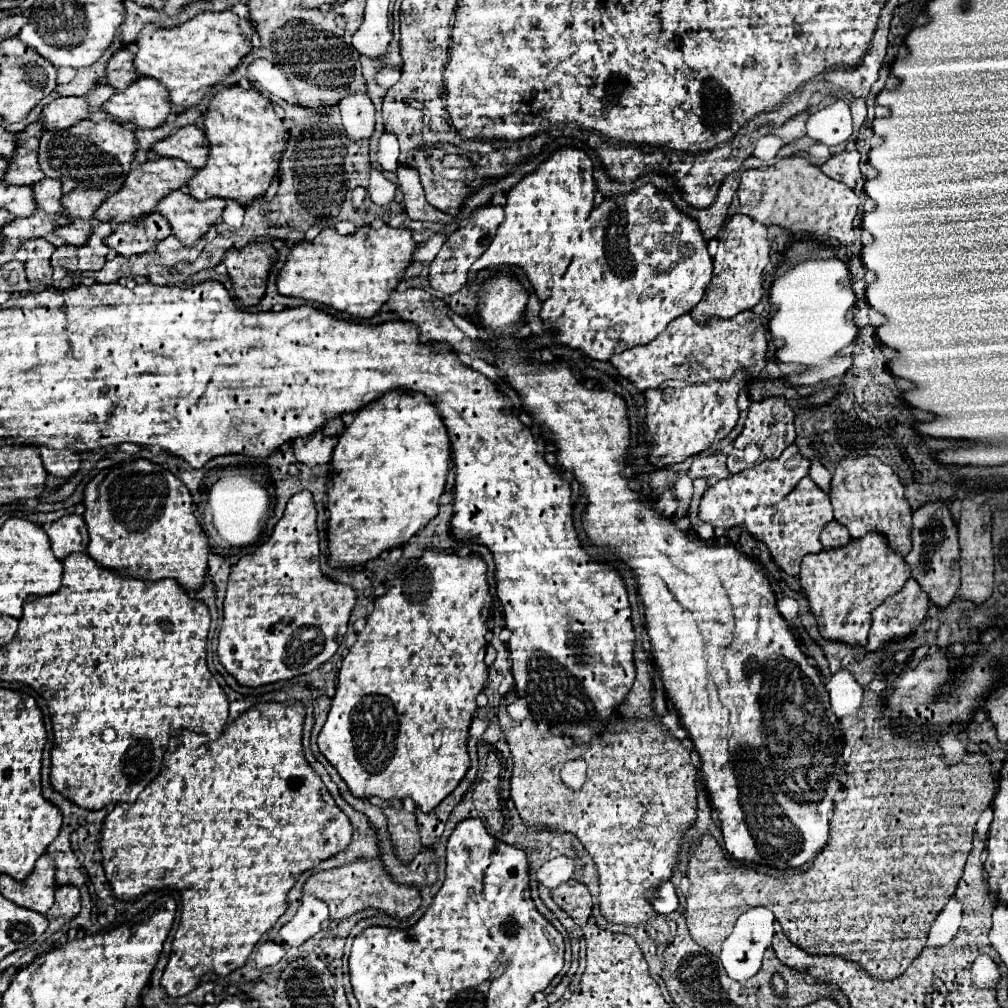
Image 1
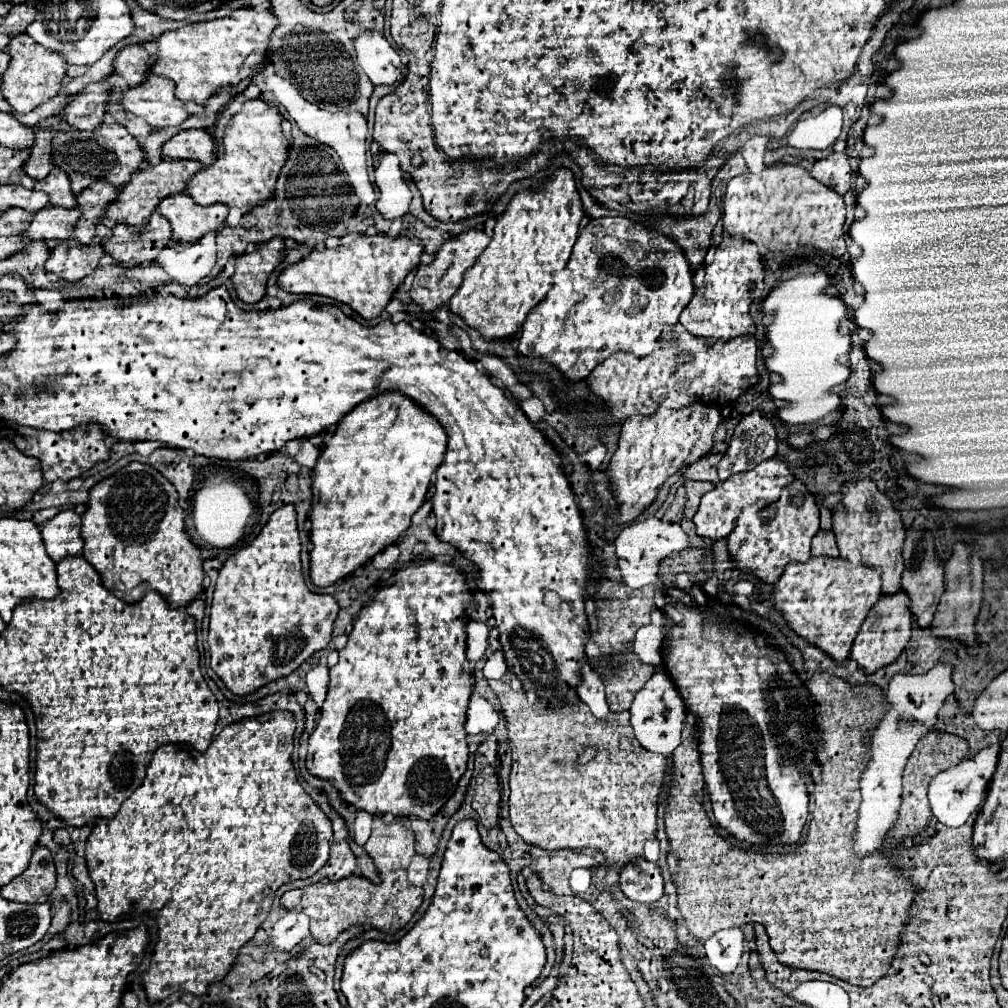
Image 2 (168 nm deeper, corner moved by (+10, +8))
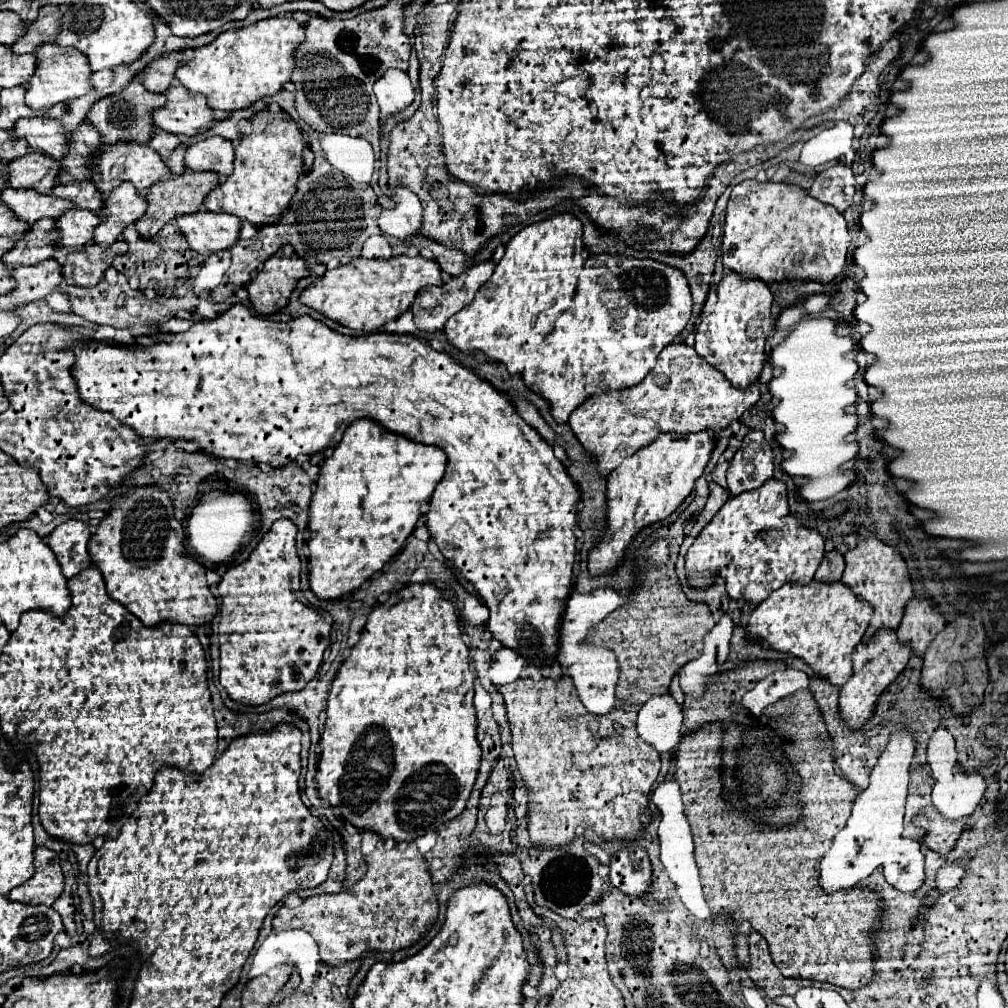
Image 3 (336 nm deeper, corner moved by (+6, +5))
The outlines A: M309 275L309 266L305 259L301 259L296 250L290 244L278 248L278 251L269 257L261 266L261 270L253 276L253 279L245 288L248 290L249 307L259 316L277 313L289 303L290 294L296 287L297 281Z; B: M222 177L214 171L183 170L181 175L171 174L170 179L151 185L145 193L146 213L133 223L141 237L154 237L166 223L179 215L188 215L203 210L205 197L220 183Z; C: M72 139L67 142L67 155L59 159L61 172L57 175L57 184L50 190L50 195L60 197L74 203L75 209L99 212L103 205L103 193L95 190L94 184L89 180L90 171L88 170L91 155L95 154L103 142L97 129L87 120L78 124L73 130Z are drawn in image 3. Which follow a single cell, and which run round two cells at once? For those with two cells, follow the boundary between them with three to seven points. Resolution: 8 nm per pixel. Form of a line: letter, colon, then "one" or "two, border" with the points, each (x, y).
A: one
B: one
C: two, border (88, 180), (77, 179), (57, 184)

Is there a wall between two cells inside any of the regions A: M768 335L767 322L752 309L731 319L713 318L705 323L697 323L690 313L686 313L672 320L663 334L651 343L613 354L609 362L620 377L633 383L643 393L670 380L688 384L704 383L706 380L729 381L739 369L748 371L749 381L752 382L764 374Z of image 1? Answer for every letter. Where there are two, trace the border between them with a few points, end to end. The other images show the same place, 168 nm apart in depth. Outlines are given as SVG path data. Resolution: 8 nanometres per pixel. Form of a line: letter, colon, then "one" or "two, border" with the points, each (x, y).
A: one

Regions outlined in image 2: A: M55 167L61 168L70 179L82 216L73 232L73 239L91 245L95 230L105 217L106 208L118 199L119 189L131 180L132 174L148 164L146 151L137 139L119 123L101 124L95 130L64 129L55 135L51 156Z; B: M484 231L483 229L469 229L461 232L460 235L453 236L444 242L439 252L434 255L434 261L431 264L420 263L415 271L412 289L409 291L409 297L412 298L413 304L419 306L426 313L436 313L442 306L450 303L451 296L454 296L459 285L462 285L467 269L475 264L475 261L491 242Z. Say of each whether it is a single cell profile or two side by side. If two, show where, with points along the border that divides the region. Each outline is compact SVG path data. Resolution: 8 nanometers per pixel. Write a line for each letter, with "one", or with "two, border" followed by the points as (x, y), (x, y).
A: two, border (119, 188), (114, 183), (108, 182), (105, 179), (96, 179), (77, 193)
B: one

